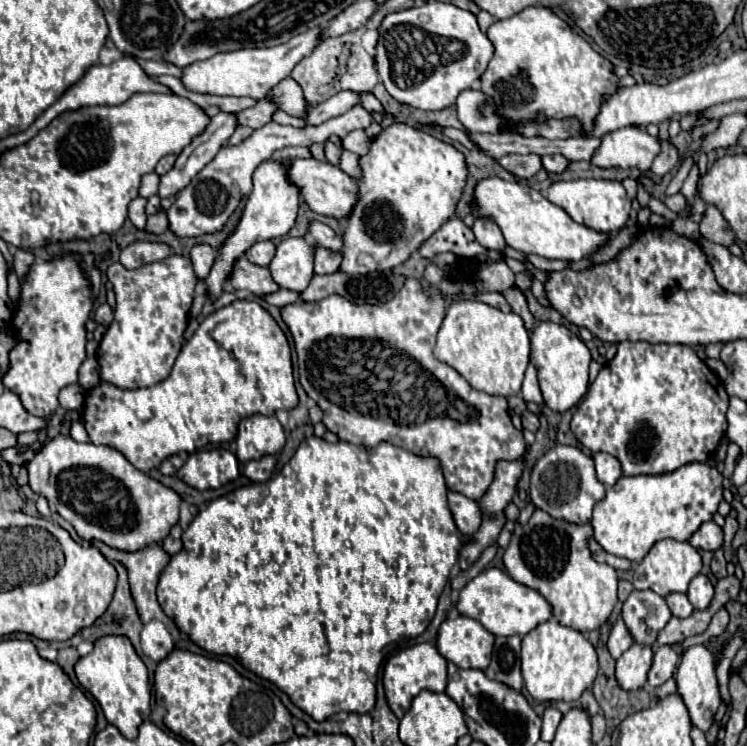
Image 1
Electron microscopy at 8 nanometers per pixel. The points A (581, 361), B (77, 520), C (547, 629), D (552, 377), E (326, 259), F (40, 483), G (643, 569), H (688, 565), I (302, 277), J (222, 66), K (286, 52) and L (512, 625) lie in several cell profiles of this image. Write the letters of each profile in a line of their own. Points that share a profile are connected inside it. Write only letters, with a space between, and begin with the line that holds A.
A D
B F
C
E
G H
I
J K
L

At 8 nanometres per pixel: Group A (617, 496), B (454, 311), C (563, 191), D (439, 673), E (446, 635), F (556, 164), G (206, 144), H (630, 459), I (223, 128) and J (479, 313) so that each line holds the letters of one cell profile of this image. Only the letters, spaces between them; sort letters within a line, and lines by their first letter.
A
B J
C
D
E
F
G I
H

